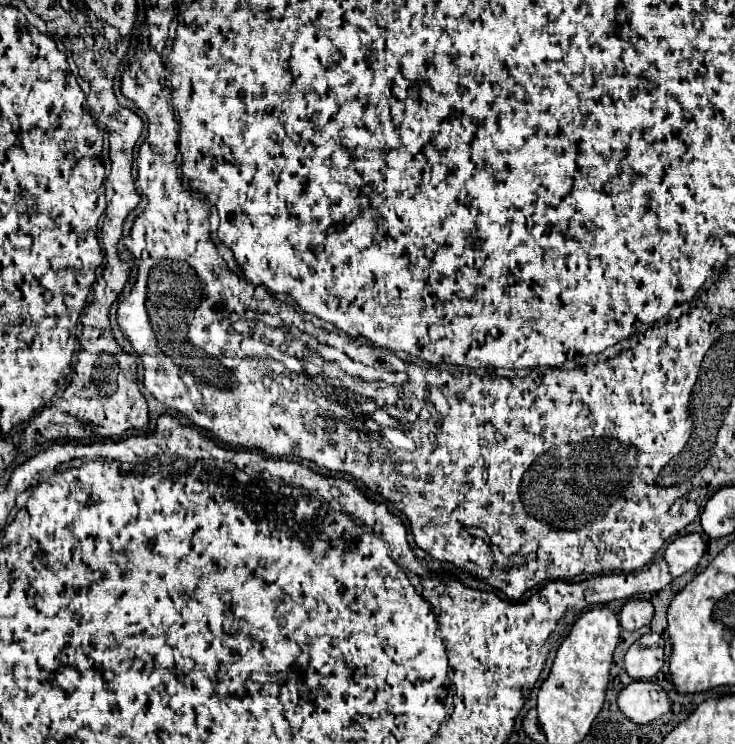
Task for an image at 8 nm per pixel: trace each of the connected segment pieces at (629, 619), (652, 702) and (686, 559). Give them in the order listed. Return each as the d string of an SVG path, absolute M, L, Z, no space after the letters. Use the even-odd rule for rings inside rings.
M630 599L624 603L622 611L620 611L620 627L626 631L634 631L640 629L644 625L650 623L654 615L654 607L650 601L642 601L642 599Z
M632 681L618 695L618 709L632 723L644 725L670 711L666 691L654 681Z
M698 533L682 535L666 547L664 559L670 565L672 577L680 577L682 573L694 569L704 555L704 539Z

